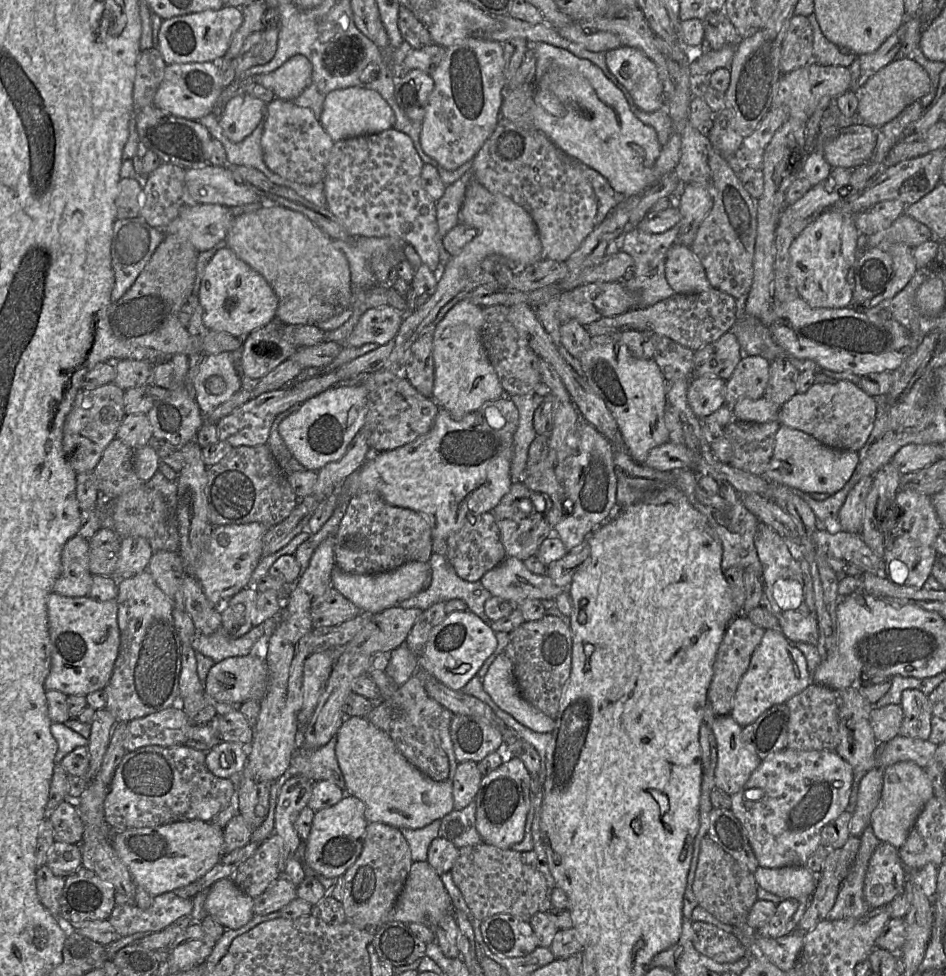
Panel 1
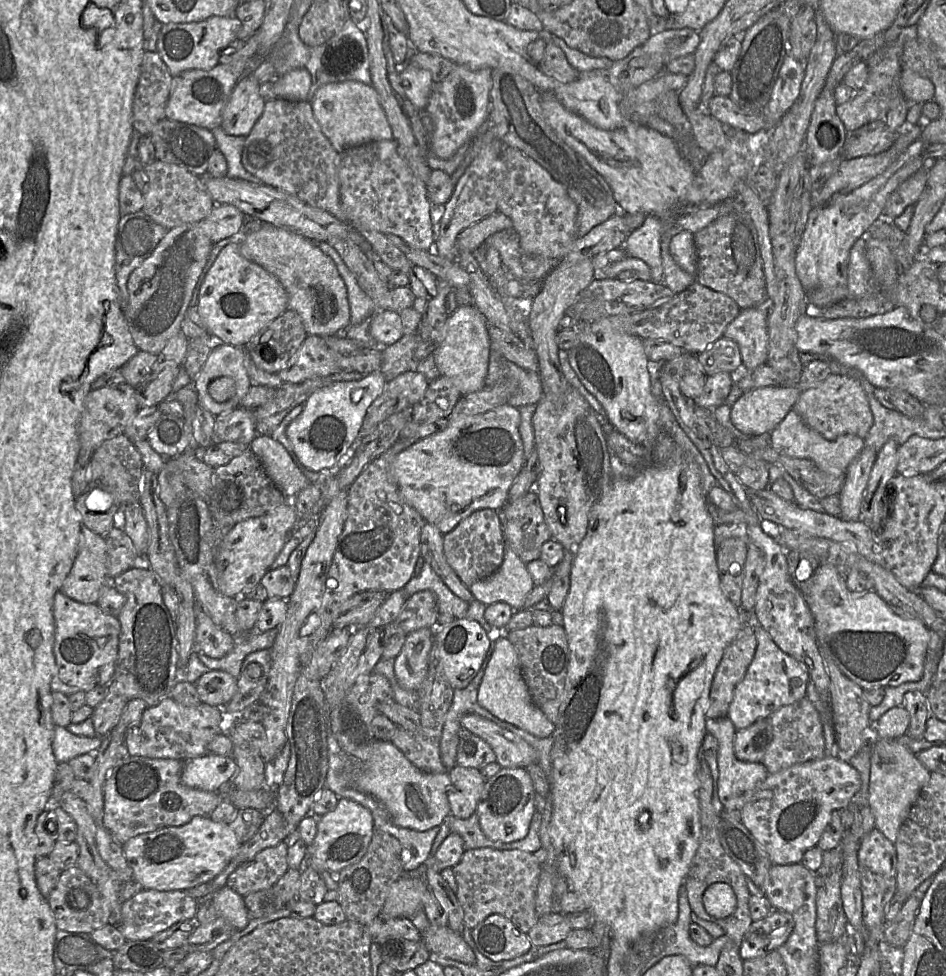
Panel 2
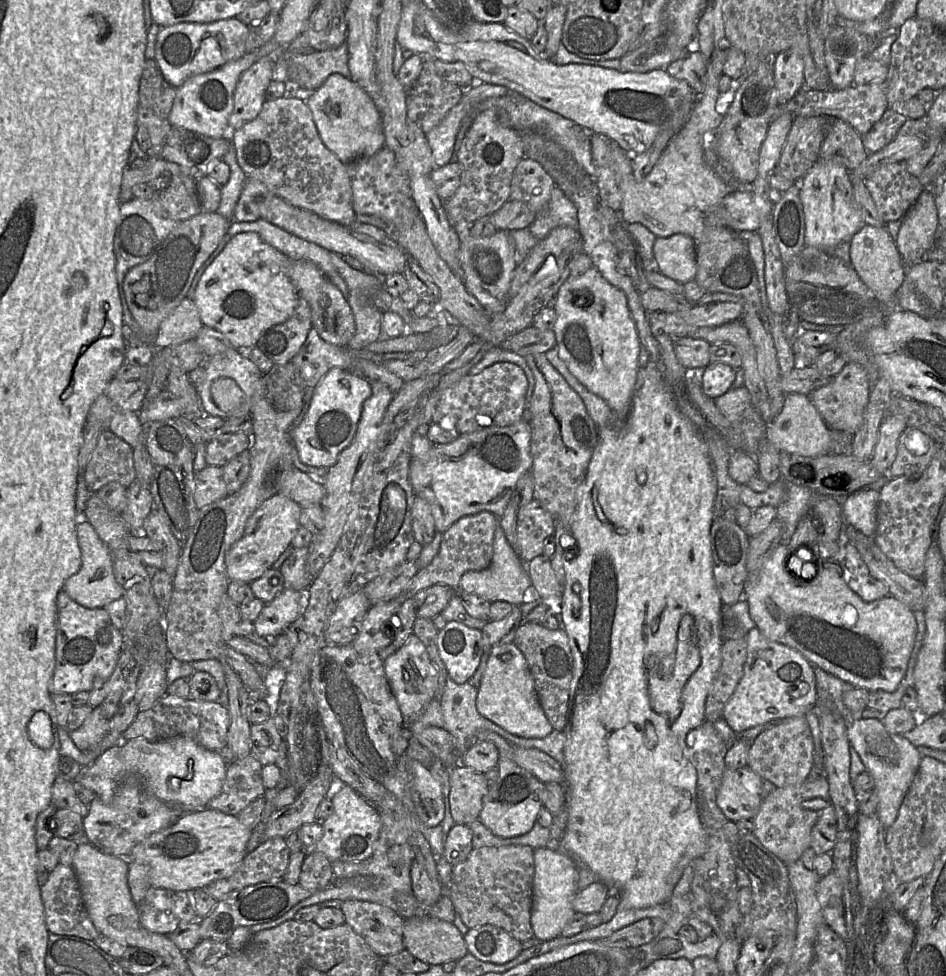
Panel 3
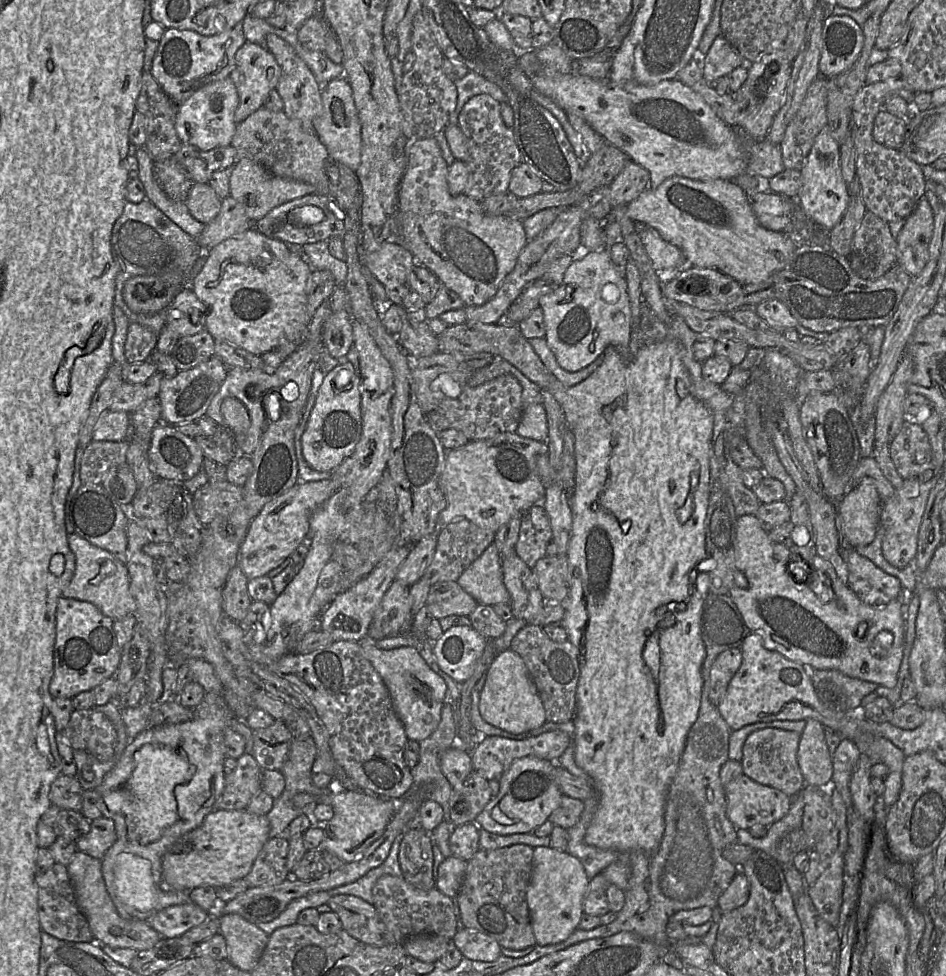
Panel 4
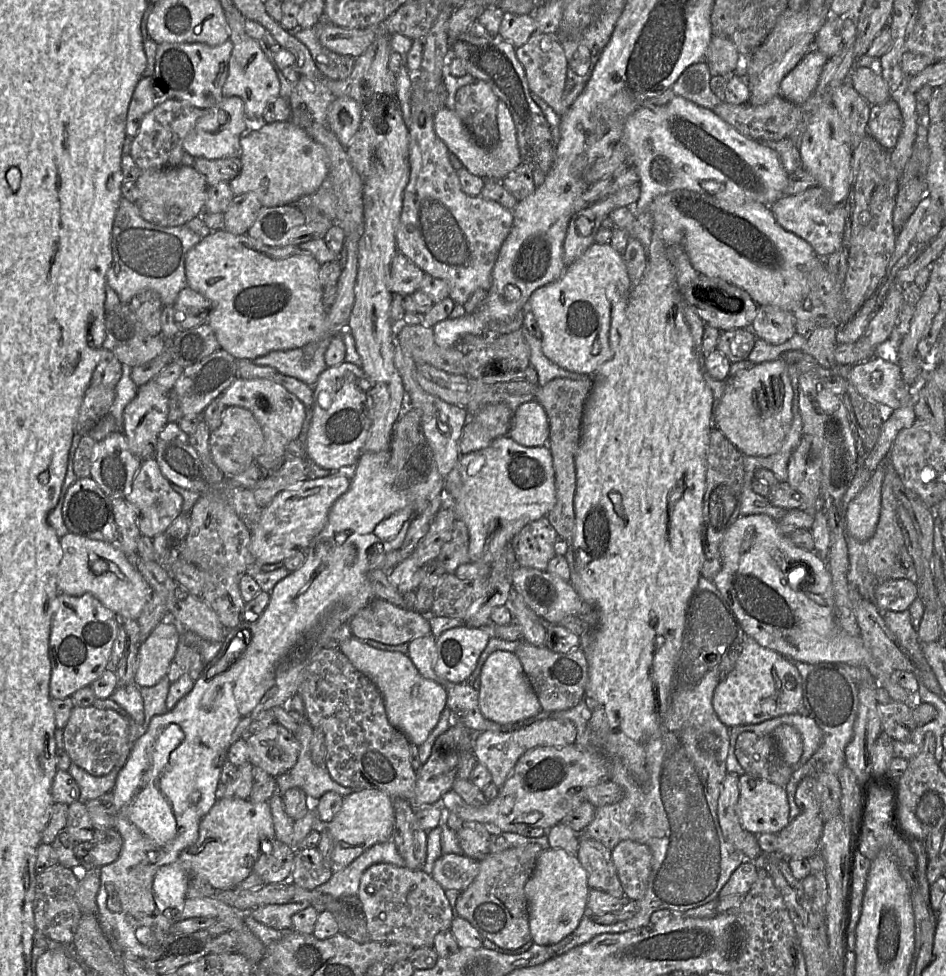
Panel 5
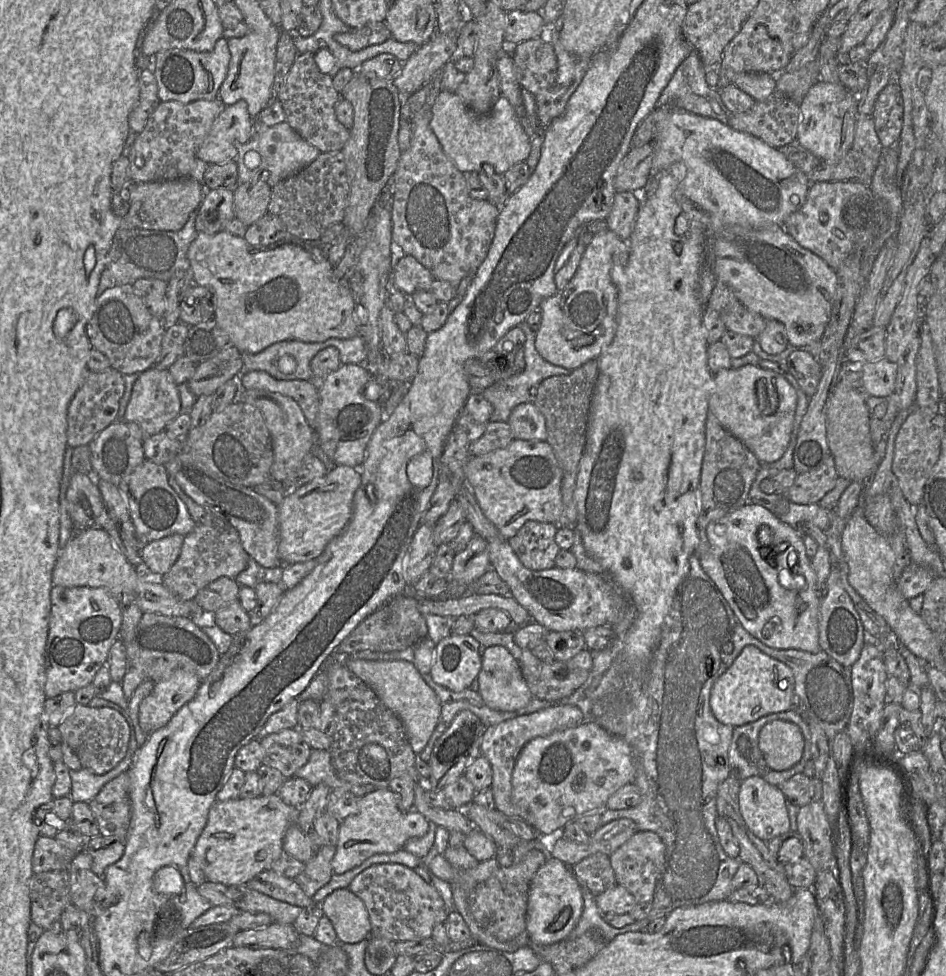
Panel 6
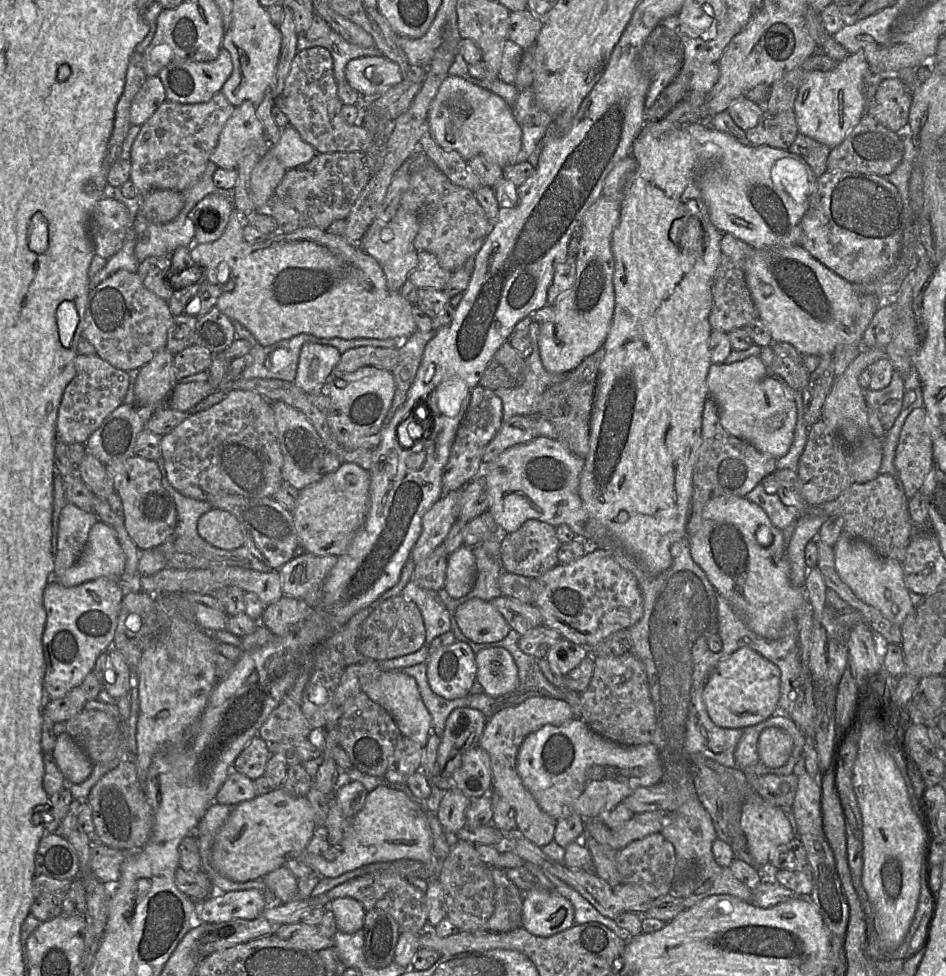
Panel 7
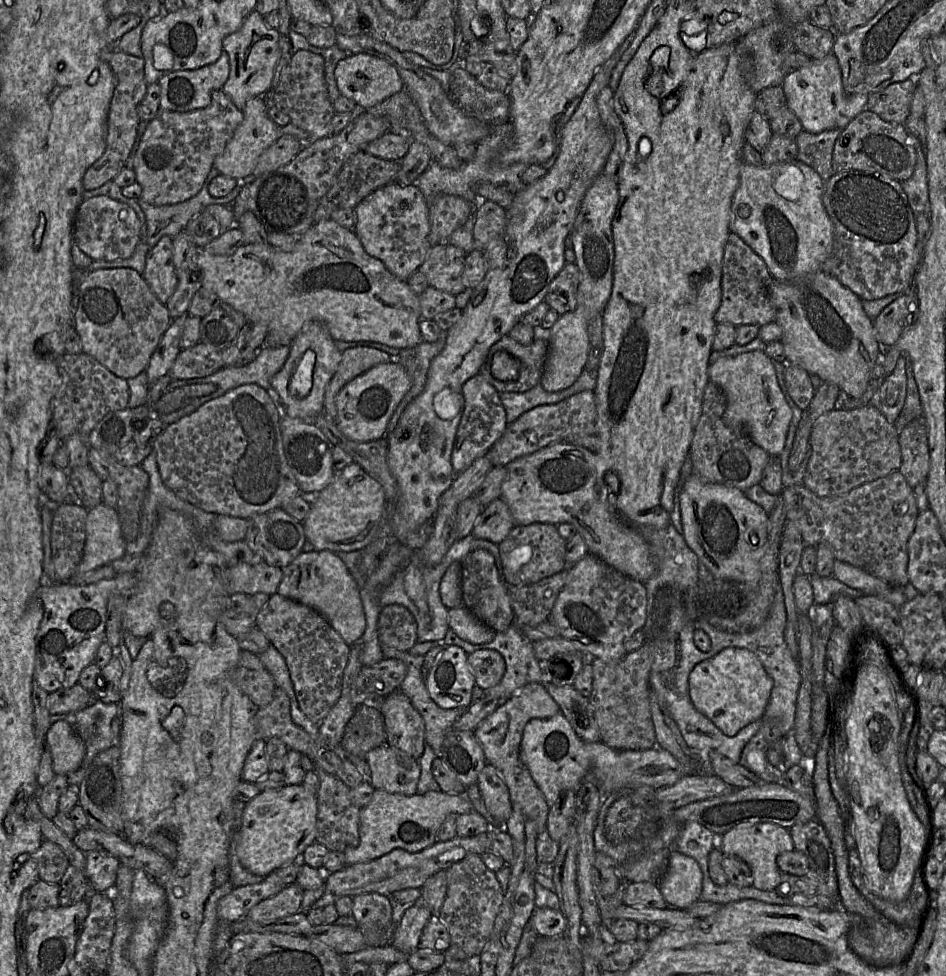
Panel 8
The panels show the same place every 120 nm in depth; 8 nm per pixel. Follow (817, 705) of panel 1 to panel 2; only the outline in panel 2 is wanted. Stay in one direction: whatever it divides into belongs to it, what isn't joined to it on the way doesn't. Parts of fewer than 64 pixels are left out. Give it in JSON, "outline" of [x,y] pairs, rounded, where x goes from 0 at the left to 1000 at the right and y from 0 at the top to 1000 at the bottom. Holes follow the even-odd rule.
{"outline":[[[853,714],[823,725],[812,737],[816,744],[817,754],[804,782],[813,793],[841,783],[868,778],[873,774],[867,732]]]}

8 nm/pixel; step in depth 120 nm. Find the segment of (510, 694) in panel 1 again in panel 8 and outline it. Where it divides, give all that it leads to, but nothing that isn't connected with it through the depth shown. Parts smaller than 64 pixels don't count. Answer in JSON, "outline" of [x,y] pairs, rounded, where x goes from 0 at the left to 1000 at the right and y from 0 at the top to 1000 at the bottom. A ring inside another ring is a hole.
{"outline":[[[508,665],[495,670],[495,681],[502,700],[515,707],[527,701],[533,693],[535,680],[532,672],[521,665]]]}

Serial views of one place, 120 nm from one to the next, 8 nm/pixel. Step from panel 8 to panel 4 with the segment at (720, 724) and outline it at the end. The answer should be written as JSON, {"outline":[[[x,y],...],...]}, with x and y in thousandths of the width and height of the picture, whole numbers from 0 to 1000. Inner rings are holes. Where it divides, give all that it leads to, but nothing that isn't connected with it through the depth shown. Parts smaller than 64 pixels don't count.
{"outline":[[[794,648],[783,661],[785,677],[774,694],[765,715],[759,721],[758,727],[773,749],[789,743],[818,738],[862,737],[871,746],[886,748],[891,745],[890,738],[912,737],[913,726],[896,726],[883,728],[874,724],[866,715],[856,686],[856,681],[838,677],[828,670],[812,666],[807,661],[803,649]]]}

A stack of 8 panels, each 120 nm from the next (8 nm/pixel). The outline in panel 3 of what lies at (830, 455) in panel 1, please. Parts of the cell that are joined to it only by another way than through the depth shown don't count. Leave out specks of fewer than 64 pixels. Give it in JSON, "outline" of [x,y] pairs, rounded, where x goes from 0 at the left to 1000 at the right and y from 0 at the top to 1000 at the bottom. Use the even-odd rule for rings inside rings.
{"outline":[[[839,403],[831,405],[826,421],[811,432],[810,448],[825,463],[853,468],[876,465],[879,441],[859,416],[855,406]]]}

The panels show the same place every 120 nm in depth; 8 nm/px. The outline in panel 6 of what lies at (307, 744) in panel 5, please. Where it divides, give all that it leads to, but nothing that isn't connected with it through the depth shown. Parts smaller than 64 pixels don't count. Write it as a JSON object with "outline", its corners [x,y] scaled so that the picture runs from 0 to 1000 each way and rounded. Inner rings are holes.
{"outline":[[[330,767],[326,781],[316,787],[311,795],[323,799],[330,806],[344,803],[350,809],[363,808],[378,818],[397,809],[393,804],[372,803],[360,799],[351,785],[347,768]]]}

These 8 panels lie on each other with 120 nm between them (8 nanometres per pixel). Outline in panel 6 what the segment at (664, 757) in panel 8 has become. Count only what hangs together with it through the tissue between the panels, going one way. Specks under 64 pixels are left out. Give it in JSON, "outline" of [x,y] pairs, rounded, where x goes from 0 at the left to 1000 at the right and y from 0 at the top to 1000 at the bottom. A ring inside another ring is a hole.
{"outline":[[[615,741],[609,746],[589,749],[559,759],[545,779],[541,792],[541,821],[553,831],[553,840],[568,852],[582,855],[610,837],[626,830],[641,829],[643,818],[662,803],[669,802],[669,769],[658,755],[644,752],[629,741]]]}

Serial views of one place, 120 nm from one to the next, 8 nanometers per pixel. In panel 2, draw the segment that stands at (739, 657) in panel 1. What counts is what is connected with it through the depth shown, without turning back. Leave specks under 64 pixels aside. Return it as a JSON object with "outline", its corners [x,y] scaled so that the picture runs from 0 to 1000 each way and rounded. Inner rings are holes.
{"outline":[[[794,638],[785,642],[767,663],[752,702],[749,718],[745,731],[746,736],[762,736],[768,734],[772,720],[776,713],[777,704],[788,693],[799,667],[800,656],[796,645],[797,640],[800,639]]]}

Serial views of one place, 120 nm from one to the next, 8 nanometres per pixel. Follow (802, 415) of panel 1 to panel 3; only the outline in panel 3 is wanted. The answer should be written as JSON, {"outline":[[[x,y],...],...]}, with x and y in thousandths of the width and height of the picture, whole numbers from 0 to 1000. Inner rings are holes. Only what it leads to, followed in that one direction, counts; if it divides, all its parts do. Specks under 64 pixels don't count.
{"outline":[[[897,370],[877,390],[862,398],[855,404],[855,409],[878,441],[903,446],[911,435],[919,404],[920,394],[915,378],[907,372]]]}

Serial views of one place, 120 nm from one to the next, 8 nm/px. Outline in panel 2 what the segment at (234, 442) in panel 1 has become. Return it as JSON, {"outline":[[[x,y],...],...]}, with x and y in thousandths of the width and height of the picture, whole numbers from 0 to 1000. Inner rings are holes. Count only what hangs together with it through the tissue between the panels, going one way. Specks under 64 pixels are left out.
{"outline":[[[252,416],[244,421],[227,426],[224,454],[238,452],[257,454],[264,457],[273,447],[268,419]]]}

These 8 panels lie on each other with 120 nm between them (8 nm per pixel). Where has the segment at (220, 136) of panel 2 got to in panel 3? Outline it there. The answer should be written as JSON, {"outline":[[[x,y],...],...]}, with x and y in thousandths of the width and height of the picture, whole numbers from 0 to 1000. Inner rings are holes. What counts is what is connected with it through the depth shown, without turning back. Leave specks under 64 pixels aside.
{"outline":[[[245,145],[241,156],[235,163],[243,172],[243,181],[240,188],[234,191],[234,205],[228,217],[240,224],[245,224],[247,213],[262,181],[251,167],[249,156]]]}

